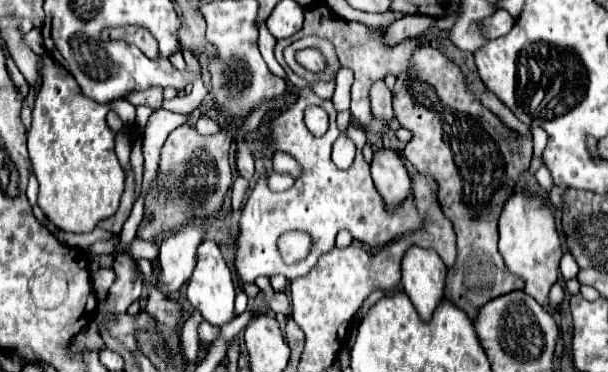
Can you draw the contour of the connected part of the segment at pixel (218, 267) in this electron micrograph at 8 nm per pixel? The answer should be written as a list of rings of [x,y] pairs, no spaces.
[[[206,239],[198,247],[198,263],[196,263],[196,269],[188,281],[186,293],[188,293],[188,301],[192,303],[192,307],[196,311],[200,311],[204,321],[208,321],[214,327],[224,327],[226,323],[230,323],[236,317],[236,313],[234,313],[236,291],[234,291],[234,283],[232,283],[232,273],[222,257],[220,247],[212,239]]]

